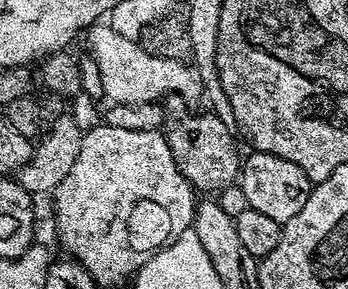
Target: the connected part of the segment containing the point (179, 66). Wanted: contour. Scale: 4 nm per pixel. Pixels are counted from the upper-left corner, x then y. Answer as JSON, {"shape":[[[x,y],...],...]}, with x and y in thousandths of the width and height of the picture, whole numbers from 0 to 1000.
{"shape":[[[299,73],[250,97],[250,121],[250,187],[282,225],[282,253],[293,253],[302,346],[348,370],[394,370],[411,356],[460,356],[486,329],[517,329],[532,349],[578,339],[575,277],[563,270],[560,242],[537,215],[443,197],[394,138],[328,114],[319,87]]]}

